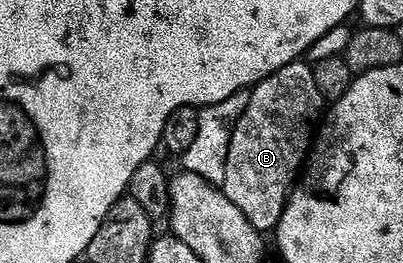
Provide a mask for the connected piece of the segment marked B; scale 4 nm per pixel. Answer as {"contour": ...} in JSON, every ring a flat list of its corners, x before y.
{"contour":[[304,60,291,62,252,87,250,104,232,133,222,189,230,204,256,230,275,231,282,220,282,212,314,145,314,135,325,110,326,103,322,92,318,92,312,66]]}

